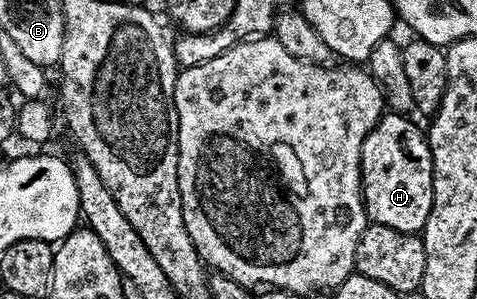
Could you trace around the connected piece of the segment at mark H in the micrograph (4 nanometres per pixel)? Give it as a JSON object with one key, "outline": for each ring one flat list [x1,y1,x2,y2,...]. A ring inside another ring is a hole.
{"outline":[[393,111,387,112,378,121,378,126,364,139,362,148,362,202,366,216,373,224,393,227,396,231,421,234,428,223,428,215,434,202,434,164,429,136,410,121,409,116]]}

